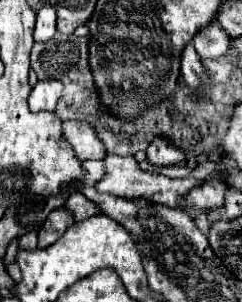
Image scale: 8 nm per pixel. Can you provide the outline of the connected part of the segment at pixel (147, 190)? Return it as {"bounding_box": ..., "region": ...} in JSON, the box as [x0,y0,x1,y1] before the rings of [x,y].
{"bounding_box":[96,155,196,207],"region":[[[106,155],[104,157],[104,167],[106,173],[102,175],[102,179],[96,183],[96,189],[100,193],[112,193],[116,197],[128,197],[128,199],[146,199],[150,203],[160,203],[166,207],[176,207],[180,205],[180,199],[184,195],[188,195],[188,191],[192,187],[196,187],[196,179],[194,177],[186,177],[186,179],[168,179],[152,169],[142,171],[138,169],[138,163],[132,157],[116,157],[116,155]]]}

